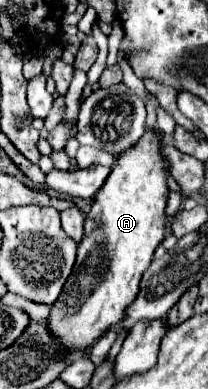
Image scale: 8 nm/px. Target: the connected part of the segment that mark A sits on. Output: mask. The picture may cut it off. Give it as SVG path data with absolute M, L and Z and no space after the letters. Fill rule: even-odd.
M146 130L144 138L134 148L124 150L118 156L116 166L108 176L108 182L100 188L100 192L94 198L94 204L84 224L84 238L78 244L76 266L68 276L68 282L64 284L60 298L52 304L50 314L46 318L50 334L56 338L56 342L60 342L62 350L84 352L88 346L94 346L106 330L122 322L124 310L128 308L128 304L136 300L136 294L140 290L140 278L148 270L156 246L164 240L166 228L164 208L168 198L168 162L162 158L160 148L162 136L154 130Z

